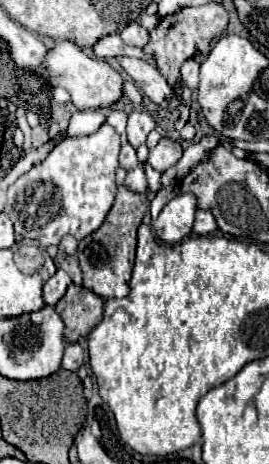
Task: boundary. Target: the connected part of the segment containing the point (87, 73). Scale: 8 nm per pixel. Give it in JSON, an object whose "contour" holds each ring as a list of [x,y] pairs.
{"contour":[[[63,40],[63,42],[55,42],[45,58],[43,58],[43,66],[39,66],[37,72],[43,72],[47,80],[51,80],[51,86],[61,86],[71,94],[71,102],[79,108],[79,110],[89,110],[89,108],[105,108],[111,106],[115,102],[119,102],[121,94],[123,94],[123,80],[119,76],[119,72],[115,72],[107,62],[87,56],[75,42]]]}

